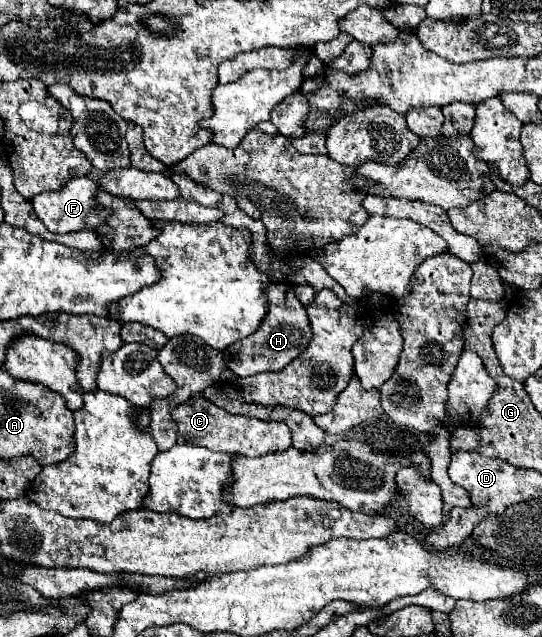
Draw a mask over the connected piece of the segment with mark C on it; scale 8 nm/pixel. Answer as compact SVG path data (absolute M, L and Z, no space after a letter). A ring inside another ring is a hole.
M192 394L188 402L178 404L172 410L172 420L178 424L178 444L198 444L216 452L242 454L242 456L264 456L270 452L288 450L290 430L282 422L262 422L258 418L234 416L224 408L218 408L202 394Z

